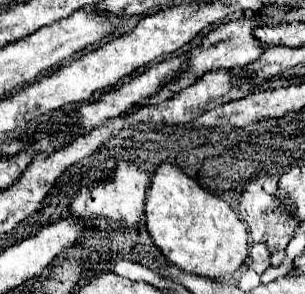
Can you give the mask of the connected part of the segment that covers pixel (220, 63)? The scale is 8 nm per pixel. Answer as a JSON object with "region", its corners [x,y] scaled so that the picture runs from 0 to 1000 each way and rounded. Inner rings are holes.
{"region":[[[784,61],[784,68],[764,68],[764,75],[711,88],[698,109],[685,109],[666,129],[666,143],[646,163],[633,163],[620,177],[613,238],[567,286],[528,299],[508,327],[469,340],[462,354],[521,354],[521,347],[561,333],[574,313],[587,313],[587,306],[613,299],[620,286],[633,286],[672,245],[692,245],[692,238],[711,238],[711,231],[790,231],[803,218],[823,218],[830,204],[843,204],[843,190],[856,190],[856,177],[869,177],[862,150],[843,150],[843,136],[830,136],[830,95],[849,95],[849,88],[869,88],[869,82],[875,75],[856,68],[856,61]]]}

